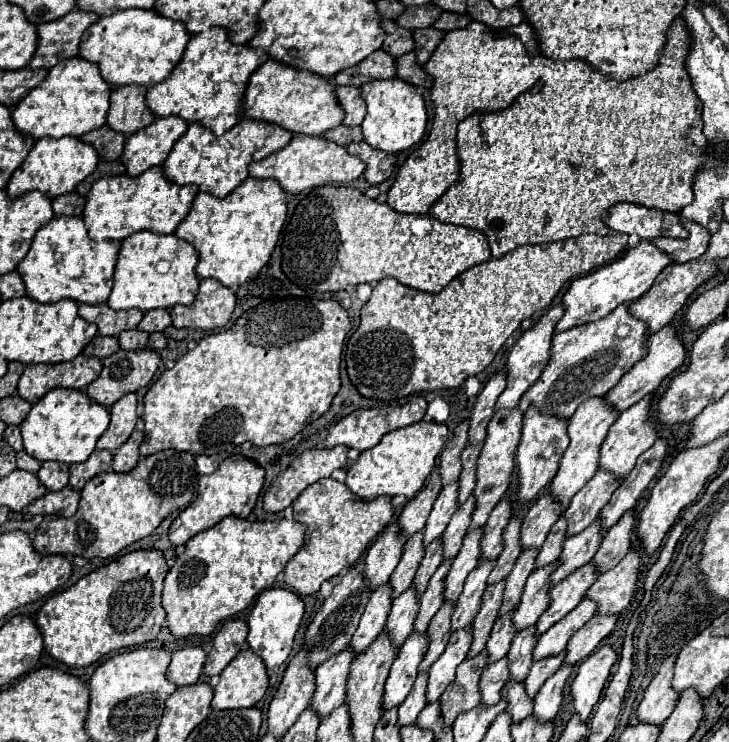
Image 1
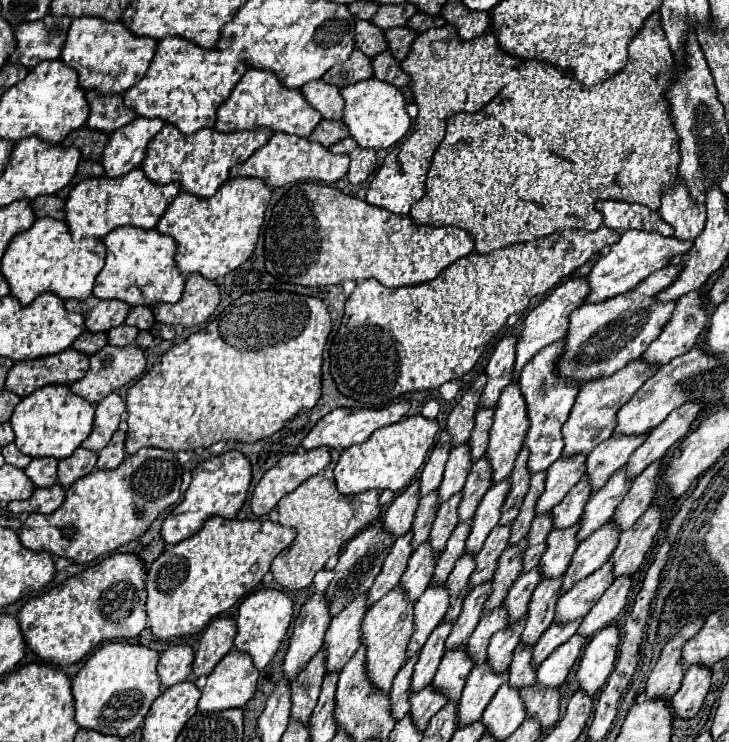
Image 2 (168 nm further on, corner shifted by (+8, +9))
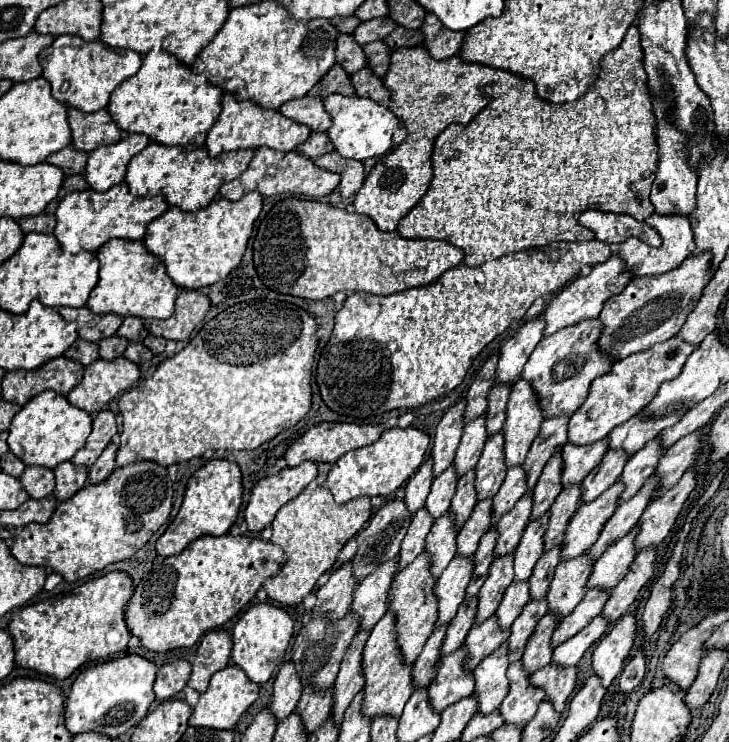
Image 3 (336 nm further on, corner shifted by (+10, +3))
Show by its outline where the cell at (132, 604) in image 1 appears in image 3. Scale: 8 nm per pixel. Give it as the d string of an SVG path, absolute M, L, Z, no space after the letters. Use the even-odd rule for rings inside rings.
M107 572L83 584L79 594L49 598L17 610L9 622L17 666L63 680L85 662L91 664L123 652L131 638L123 616L125 604L131 596L131 578L125 572Z

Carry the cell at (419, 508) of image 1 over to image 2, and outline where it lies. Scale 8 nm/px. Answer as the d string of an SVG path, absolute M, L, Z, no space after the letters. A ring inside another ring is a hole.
M443 430L439 434L439 440L437 440L431 456L427 458L427 462L421 470L421 476L419 476L419 494L421 494L421 498L431 494L441 484L443 468L445 468L447 456L449 456L449 442L451 442L451 436Z

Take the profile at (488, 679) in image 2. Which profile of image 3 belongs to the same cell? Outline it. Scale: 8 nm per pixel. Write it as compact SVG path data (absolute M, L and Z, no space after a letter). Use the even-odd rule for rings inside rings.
M503 642L475 668L475 694L479 698L479 712L489 714L505 700L505 694L509 692L509 680L505 676L507 666L507 646Z

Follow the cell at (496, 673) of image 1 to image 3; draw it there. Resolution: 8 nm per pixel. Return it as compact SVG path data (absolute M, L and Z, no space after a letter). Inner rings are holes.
M545 598L537 600L537 602L531 600L525 604L521 614L513 622L511 638L507 640L509 642L509 662L521 660L521 654L525 650L525 642L529 640L529 634L533 634L537 622L547 614L547 610L549 610L549 606L547 606Z

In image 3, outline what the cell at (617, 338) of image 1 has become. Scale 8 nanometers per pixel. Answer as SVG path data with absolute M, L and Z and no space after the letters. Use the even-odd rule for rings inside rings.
M709 252L689 256L679 268L659 276L635 278L621 294L609 298L599 314L603 322L599 348L615 358L625 358L675 336L685 324L685 318L691 314L693 306L697 306L701 298L701 288L705 288L713 276L711 258L713 254Z

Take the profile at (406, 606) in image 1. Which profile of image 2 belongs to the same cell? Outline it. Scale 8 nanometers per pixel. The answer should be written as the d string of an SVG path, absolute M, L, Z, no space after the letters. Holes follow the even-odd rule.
M421 544L409 558L409 564L401 576L399 586L403 588L403 592L407 594L407 598L411 602L415 602L427 588L427 582L433 574L435 568L435 560L439 554L433 554L429 544Z

